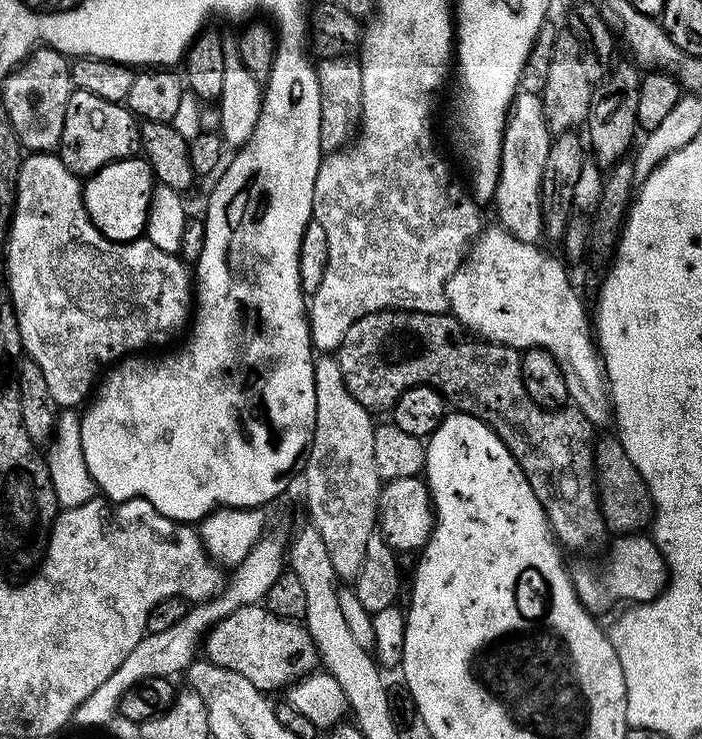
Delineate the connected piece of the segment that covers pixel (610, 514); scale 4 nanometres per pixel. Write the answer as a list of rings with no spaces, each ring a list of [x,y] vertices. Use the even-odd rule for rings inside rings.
[[[615,435],[604,436],[601,440],[599,437],[595,441],[594,475],[596,494],[604,515],[604,522],[611,531],[613,528],[613,533],[636,534],[651,525],[654,509],[650,490]]]

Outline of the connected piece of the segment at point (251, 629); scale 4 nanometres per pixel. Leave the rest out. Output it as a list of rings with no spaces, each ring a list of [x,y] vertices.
[[[263,603],[244,604],[226,614],[226,618],[208,629],[202,641],[202,652],[208,662],[237,671],[265,694],[287,689],[303,676],[317,671],[320,664],[320,653],[307,627],[295,619],[270,614]]]

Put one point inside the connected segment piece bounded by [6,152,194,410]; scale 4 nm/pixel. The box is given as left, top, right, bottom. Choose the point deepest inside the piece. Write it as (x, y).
(83, 303)

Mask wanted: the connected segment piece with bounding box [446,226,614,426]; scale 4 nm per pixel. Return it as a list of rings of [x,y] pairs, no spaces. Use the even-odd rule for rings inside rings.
[[[499,226],[485,227],[469,247],[464,263],[458,266],[446,286],[448,307],[469,333],[496,344],[509,344],[510,347],[544,348],[562,366],[566,378],[568,399],[593,426],[600,426],[613,419],[612,401],[606,383],[604,366],[598,355],[598,344],[590,327],[590,316],[584,313],[585,301],[572,283],[567,267],[563,268],[552,256],[547,256],[536,244],[527,244],[518,239],[513,232]]]

